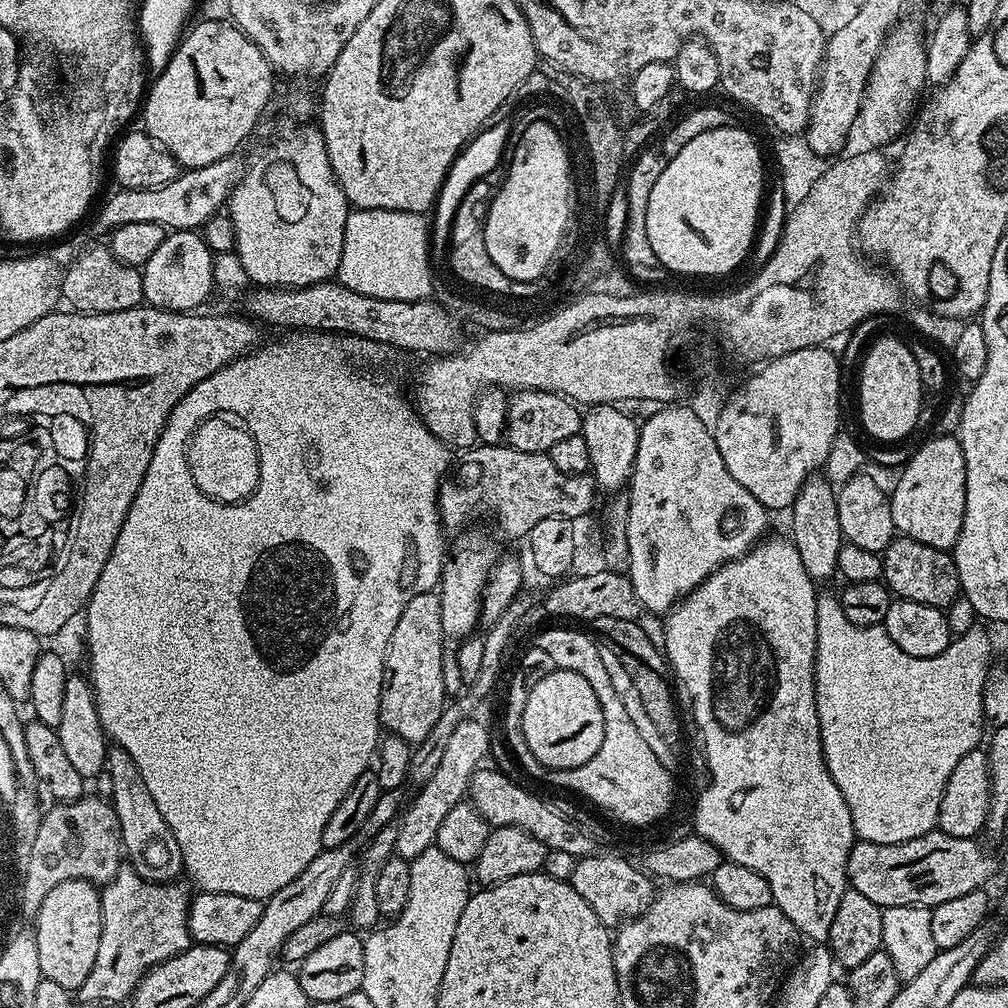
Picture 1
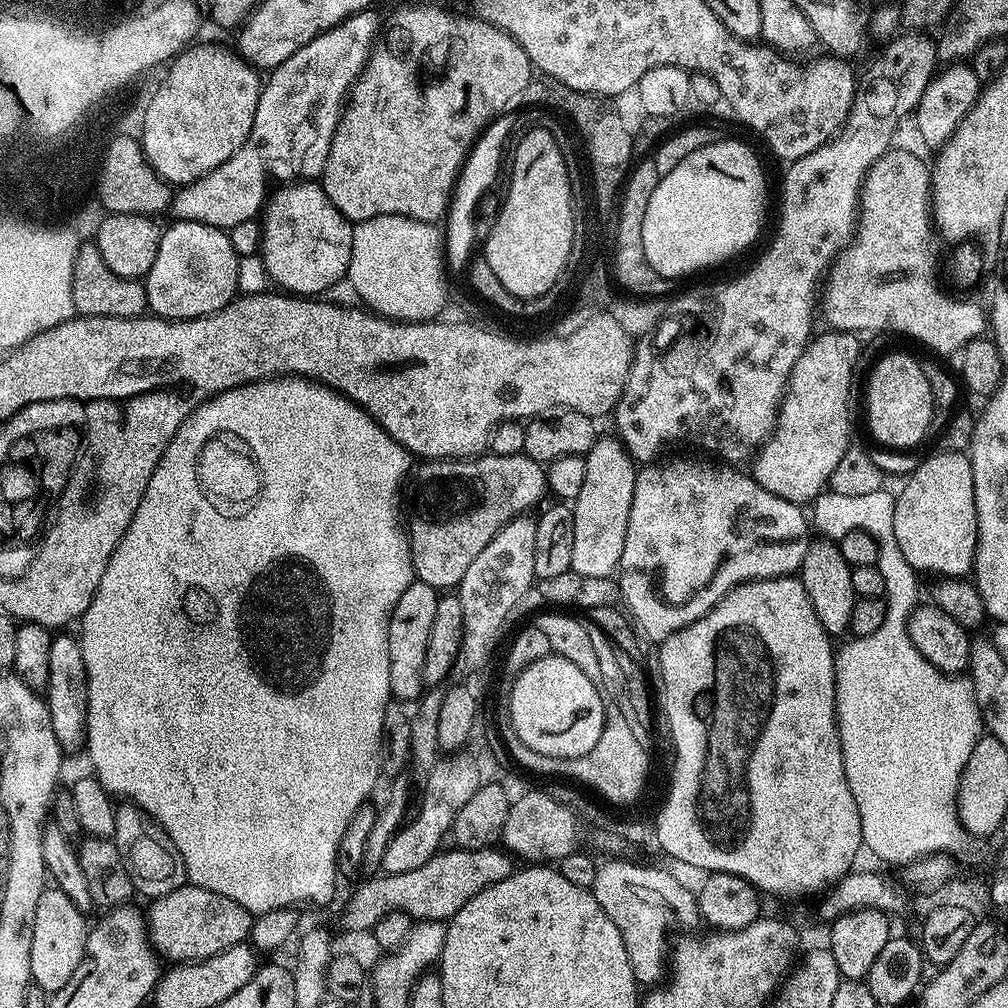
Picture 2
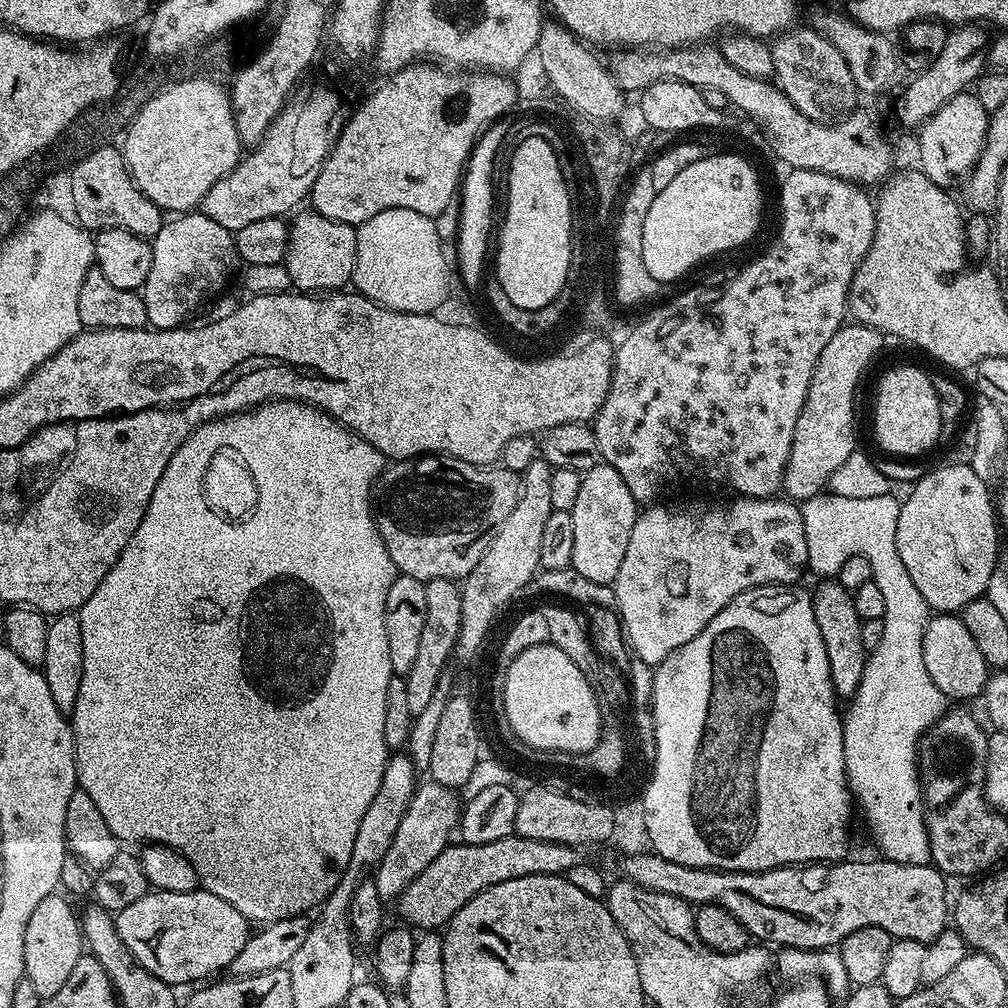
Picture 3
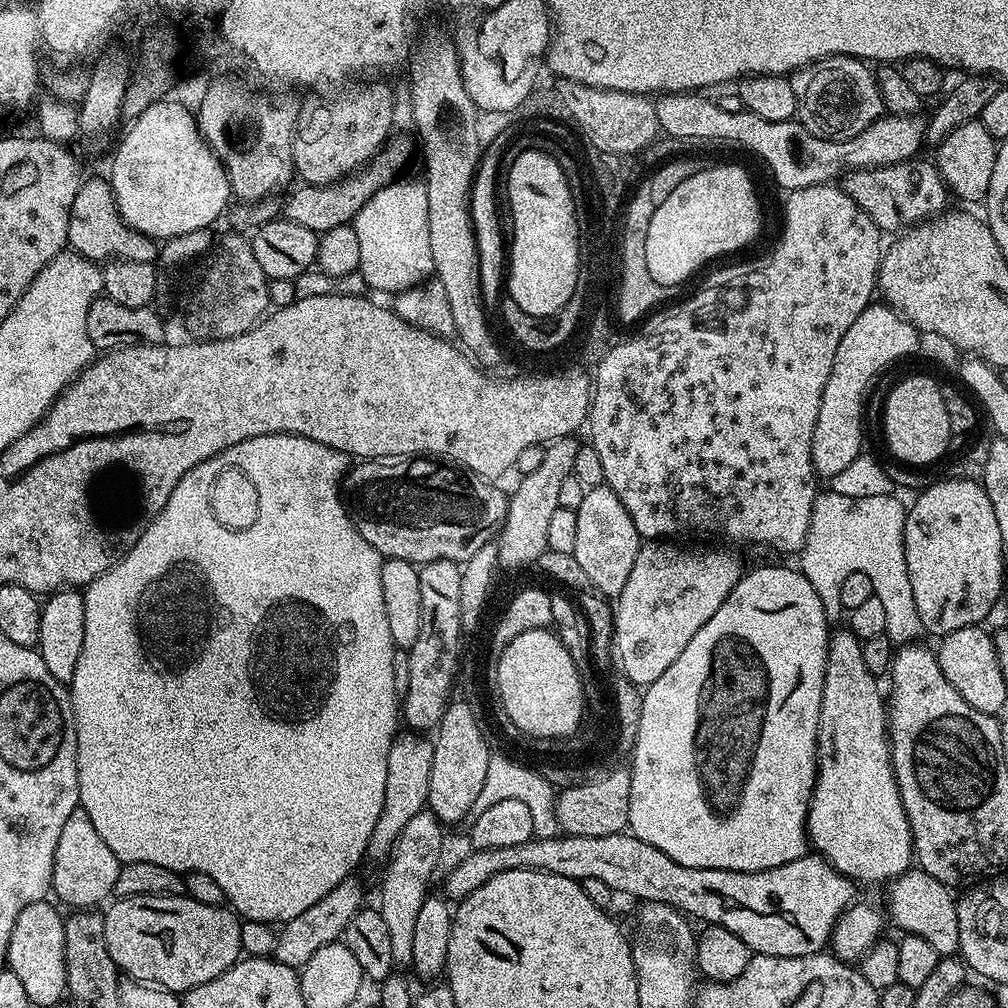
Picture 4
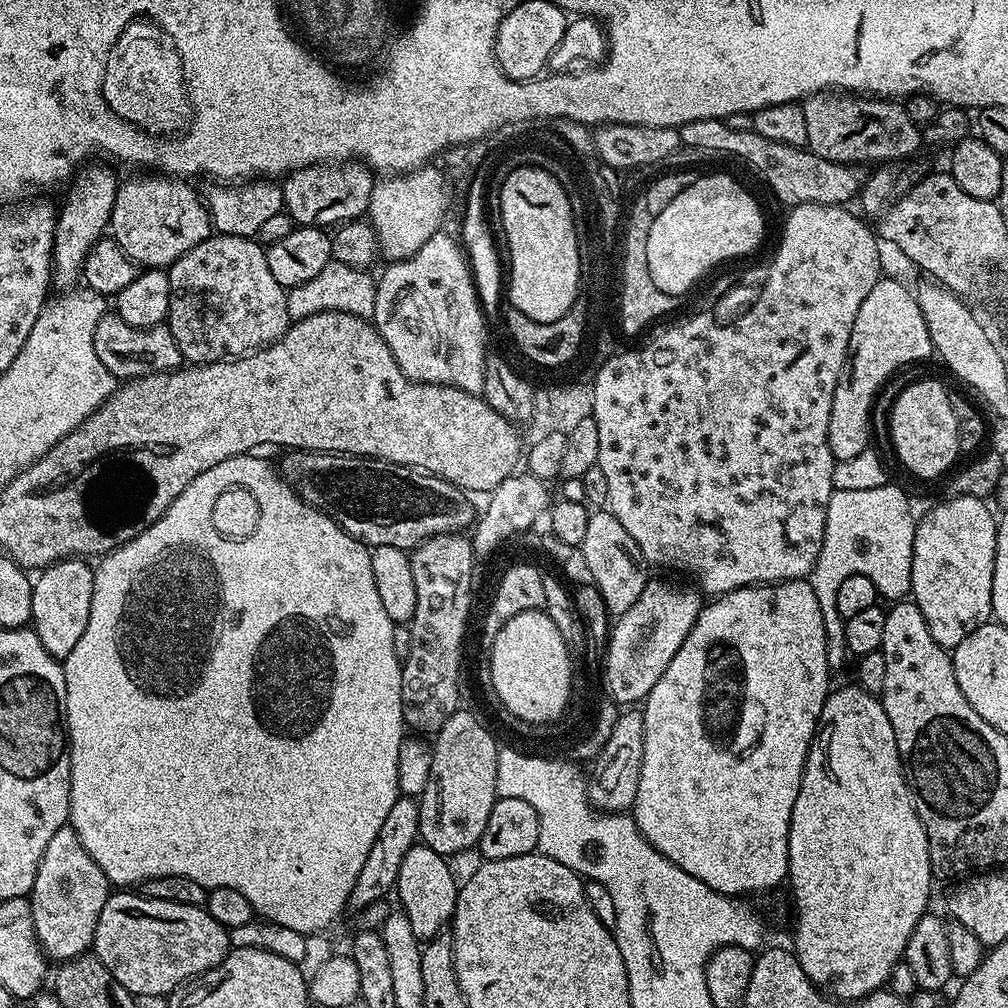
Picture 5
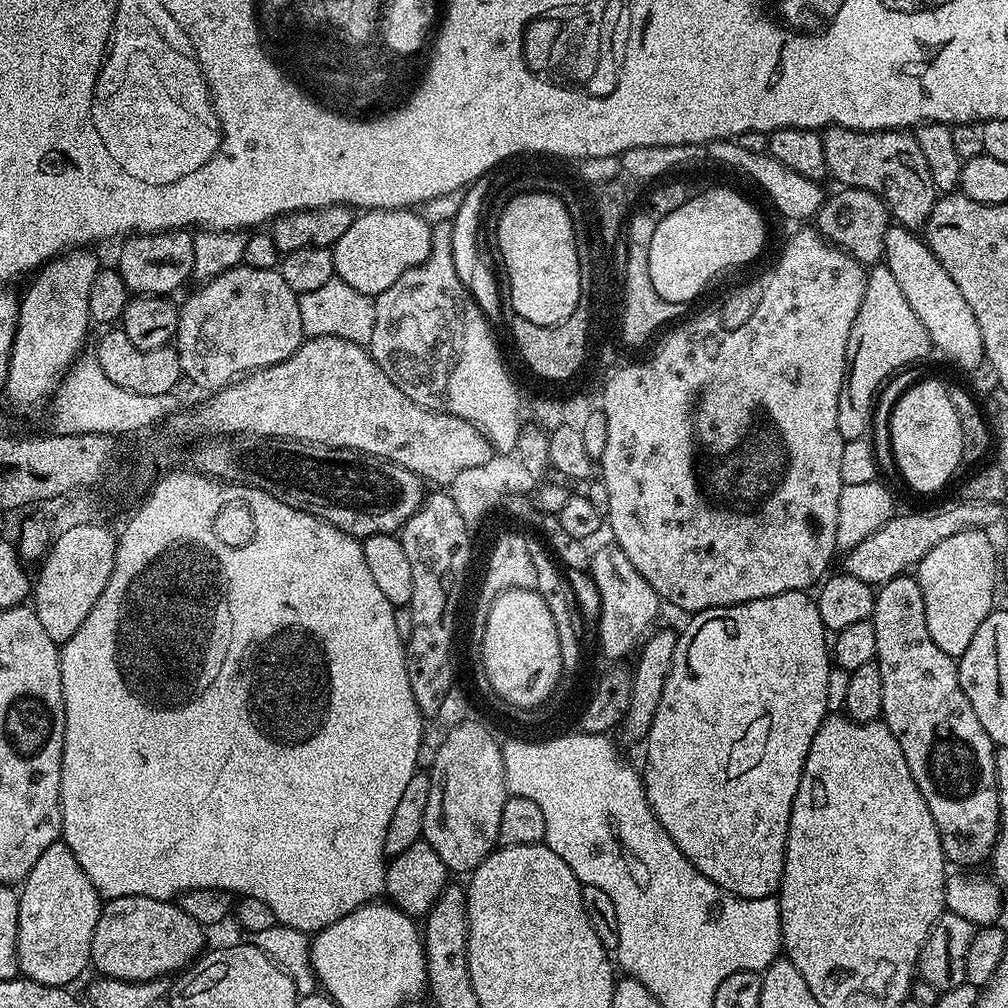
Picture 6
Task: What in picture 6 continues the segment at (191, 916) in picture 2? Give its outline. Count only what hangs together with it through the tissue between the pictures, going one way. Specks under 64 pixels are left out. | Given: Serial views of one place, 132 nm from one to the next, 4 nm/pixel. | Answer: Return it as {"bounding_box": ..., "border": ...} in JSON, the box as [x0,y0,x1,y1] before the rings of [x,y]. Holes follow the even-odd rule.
{"bounding_box":[91,896,206,984],"border":[[[114,896],[101,907],[98,926],[94,926],[91,967],[97,968],[101,977],[135,984],[168,978],[187,969],[205,951],[204,936],[206,929],[181,910],[179,903],[155,900],[149,896]]]}

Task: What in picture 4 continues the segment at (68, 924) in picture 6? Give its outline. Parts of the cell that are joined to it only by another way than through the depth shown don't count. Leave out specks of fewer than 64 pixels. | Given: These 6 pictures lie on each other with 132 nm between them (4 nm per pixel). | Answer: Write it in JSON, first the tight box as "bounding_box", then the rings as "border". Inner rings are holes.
{"bounding_box":[51,806,121,910],"border":[[[77,806],[74,814],[70,814],[70,818],[66,818],[66,823],[62,825],[58,850],[54,850],[51,895],[57,896],[55,899],[68,910],[95,909],[115,893],[121,863],[114,850],[110,850],[106,842],[102,842],[98,830],[94,830],[94,822],[90,822],[90,814],[86,814],[84,808]]]}

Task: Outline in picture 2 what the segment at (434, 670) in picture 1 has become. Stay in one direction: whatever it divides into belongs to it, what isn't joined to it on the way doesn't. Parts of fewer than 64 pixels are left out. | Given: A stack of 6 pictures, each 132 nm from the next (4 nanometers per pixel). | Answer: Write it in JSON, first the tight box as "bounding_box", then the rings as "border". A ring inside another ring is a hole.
{"bounding_box":[388,579,440,701],"border":[[[413,579],[402,598],[394,606],[388,623],[388,653],[390,654],[390,690],[397,701],[419,701],[426,691],[424,683],[424,663],[426,646],[430,642],[430,629],[434,626],[434,614],[438,610],[440,596],[437,589],[421,580]]]}

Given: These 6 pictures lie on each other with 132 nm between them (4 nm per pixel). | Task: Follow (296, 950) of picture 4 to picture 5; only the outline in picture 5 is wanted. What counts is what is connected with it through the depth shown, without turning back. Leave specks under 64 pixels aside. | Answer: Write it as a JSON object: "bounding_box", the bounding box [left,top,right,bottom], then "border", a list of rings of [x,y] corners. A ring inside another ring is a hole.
{"bounding_box":[348,794,420,910],"border":[[[401,794],[390,809],[389,816],[382,822],[382,830],[378,830],[378,838],[374,838],[374,846],[370,846],[370,854],[366,854],[366,862],[358,874],[358,882],[348,899],[348,908],[363,910],[372,904],[381,903],[384,895],[391,893],[396,887],[398,870],[402,870],[402,861],[406,854],[418,842],[420,835],[420,801]]]}

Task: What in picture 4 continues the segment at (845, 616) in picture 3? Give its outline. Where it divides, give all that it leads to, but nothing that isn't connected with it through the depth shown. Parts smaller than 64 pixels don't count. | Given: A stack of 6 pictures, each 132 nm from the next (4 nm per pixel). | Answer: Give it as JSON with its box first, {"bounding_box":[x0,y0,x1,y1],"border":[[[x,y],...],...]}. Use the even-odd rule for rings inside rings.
{"bounding_box":[808,626,914,885],"border":[[[840,626],[837,632],[835,629],[828,637],[828,661],[816,739],[816,785],[808,807],[808,838],[811,847],[849,880],[883,885],[913,867],[914,853],[910,822],[892,772],[886,696],[876,684],[879,684],[877,677],[866,670],[862,659],[860,639],[847,626]]]}

